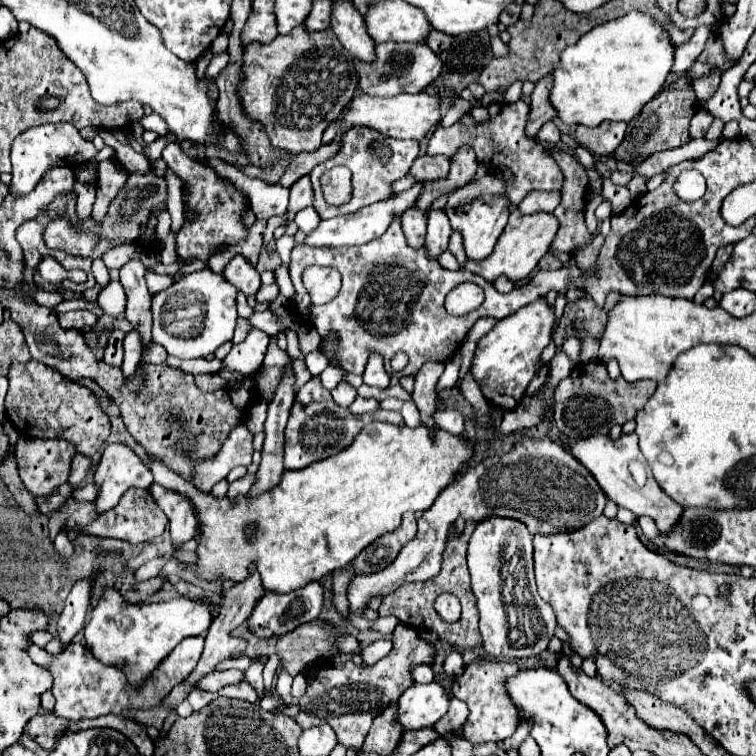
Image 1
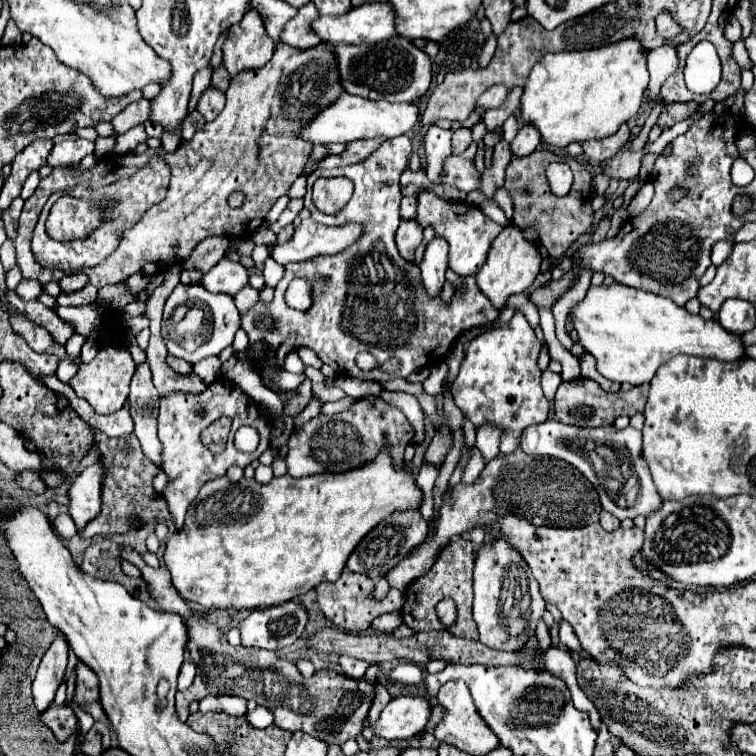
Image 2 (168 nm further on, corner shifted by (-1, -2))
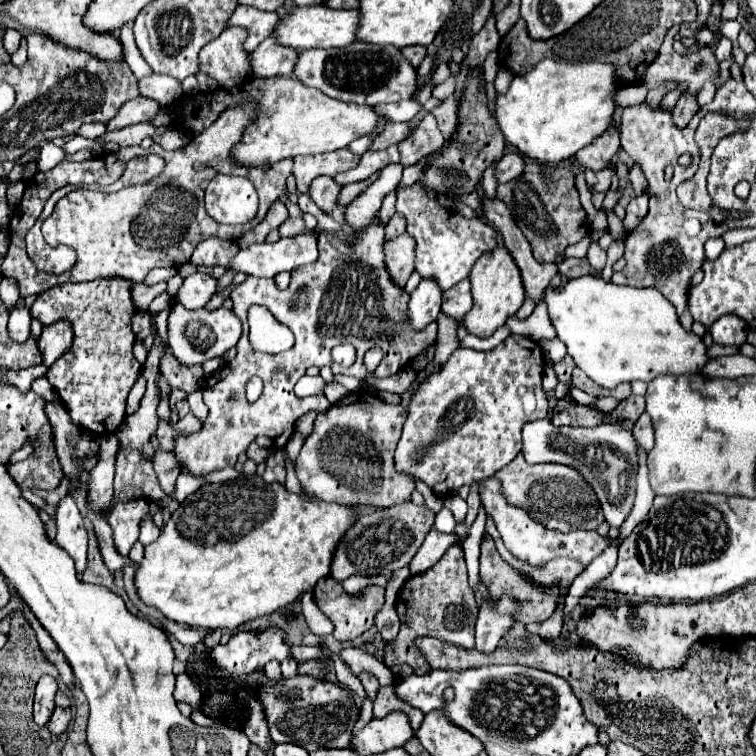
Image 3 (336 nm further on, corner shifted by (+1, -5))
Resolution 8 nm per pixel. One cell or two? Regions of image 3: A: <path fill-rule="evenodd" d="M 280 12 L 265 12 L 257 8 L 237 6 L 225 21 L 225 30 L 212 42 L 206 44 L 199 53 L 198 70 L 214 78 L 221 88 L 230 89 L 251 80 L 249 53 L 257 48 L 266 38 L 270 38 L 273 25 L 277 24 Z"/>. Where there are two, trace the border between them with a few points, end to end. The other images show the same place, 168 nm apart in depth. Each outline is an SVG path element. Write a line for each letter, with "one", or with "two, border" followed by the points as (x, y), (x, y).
A: two, border (225, 28), (230, 26), (241, 27), (245, 31), (241, 47), (249, 52)

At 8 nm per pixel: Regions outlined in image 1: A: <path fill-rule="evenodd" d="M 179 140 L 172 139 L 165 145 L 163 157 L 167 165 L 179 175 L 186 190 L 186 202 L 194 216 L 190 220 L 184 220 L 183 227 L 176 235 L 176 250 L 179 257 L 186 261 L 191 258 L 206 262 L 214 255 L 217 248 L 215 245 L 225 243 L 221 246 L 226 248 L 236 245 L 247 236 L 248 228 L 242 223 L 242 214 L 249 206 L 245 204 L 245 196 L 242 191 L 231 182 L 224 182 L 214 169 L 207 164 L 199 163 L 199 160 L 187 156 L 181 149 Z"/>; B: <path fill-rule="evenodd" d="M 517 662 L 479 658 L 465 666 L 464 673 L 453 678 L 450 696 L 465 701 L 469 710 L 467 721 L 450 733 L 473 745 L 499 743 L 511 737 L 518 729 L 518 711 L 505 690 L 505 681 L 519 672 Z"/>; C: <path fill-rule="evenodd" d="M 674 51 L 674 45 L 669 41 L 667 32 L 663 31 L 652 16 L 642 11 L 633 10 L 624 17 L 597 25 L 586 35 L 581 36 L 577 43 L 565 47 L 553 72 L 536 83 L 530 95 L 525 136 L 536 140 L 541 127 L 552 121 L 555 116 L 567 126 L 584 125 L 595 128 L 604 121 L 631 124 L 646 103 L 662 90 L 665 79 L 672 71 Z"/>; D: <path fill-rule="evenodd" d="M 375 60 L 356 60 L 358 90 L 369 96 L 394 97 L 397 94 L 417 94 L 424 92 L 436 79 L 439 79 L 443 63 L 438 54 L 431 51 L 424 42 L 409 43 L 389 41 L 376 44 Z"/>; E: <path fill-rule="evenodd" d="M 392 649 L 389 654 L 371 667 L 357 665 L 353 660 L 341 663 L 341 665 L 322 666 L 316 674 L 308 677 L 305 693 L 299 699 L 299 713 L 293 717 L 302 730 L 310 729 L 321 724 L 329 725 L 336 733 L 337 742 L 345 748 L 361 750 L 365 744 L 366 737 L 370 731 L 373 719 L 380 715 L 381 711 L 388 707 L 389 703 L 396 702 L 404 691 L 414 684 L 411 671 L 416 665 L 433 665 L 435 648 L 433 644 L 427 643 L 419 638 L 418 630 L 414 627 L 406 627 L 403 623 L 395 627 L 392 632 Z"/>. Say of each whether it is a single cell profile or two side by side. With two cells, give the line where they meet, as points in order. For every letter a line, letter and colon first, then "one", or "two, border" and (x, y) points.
A: one
B: one
C: two, border (550, 75), (551, 87), (548, 92), (548, 101), (556, 115)
D: one
E: one

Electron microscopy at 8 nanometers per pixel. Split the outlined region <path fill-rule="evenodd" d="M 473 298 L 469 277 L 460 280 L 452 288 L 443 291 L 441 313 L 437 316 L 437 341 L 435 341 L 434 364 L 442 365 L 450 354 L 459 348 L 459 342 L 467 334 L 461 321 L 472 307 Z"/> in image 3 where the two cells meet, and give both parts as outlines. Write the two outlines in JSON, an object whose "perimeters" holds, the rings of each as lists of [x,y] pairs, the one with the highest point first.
{"perimeters":[[[[469,277],[460,280],[458,284],[442,293],[441,313],[456,321],[458,343],[461,342],[462,338],[467,334],[464,325],[461,325],[461,321],[465,313],[472,307],[472,304],[473,298]]],[[[439,313],[437,316],[437,341],[435,341],[434,364],[442,365],[450,354],[459,348],[456,336],[457,324],[449,316]]]]}

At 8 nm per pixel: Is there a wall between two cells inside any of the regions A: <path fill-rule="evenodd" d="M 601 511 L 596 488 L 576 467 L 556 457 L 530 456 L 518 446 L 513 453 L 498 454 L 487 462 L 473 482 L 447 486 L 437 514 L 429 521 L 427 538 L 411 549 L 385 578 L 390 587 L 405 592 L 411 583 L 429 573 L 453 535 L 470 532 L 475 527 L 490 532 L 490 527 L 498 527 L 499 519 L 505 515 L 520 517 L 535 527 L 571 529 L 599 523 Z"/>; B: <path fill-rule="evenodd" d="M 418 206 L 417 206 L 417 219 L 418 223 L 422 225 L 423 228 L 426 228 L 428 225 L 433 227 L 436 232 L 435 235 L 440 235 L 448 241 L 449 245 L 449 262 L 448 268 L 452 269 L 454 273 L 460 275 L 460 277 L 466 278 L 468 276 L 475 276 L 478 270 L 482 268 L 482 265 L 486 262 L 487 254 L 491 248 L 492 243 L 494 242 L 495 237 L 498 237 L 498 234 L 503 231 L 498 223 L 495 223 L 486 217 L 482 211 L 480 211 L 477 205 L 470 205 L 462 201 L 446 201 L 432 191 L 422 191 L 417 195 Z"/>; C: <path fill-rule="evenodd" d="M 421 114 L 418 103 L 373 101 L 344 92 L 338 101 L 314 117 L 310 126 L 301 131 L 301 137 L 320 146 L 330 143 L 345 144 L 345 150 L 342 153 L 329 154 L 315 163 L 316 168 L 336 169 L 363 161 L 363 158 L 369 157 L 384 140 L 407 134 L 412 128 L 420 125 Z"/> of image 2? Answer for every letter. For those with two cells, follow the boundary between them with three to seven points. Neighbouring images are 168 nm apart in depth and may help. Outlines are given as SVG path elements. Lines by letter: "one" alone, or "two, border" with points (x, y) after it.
A: one
B: one
C: two, border (384, 139), (382, 137), (376, 139), (354, 139), (345, 144)

